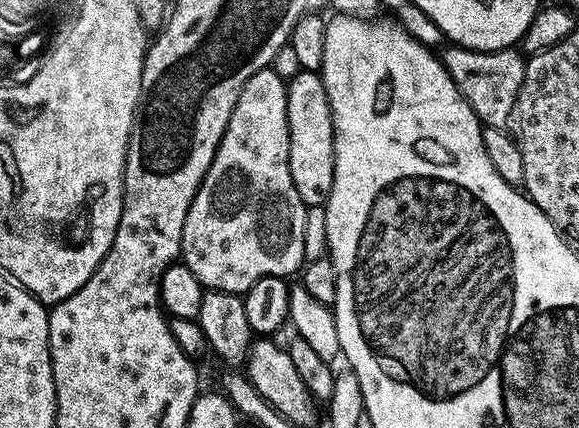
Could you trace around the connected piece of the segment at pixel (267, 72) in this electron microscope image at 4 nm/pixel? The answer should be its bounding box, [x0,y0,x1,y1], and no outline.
[180,67,307,295]

